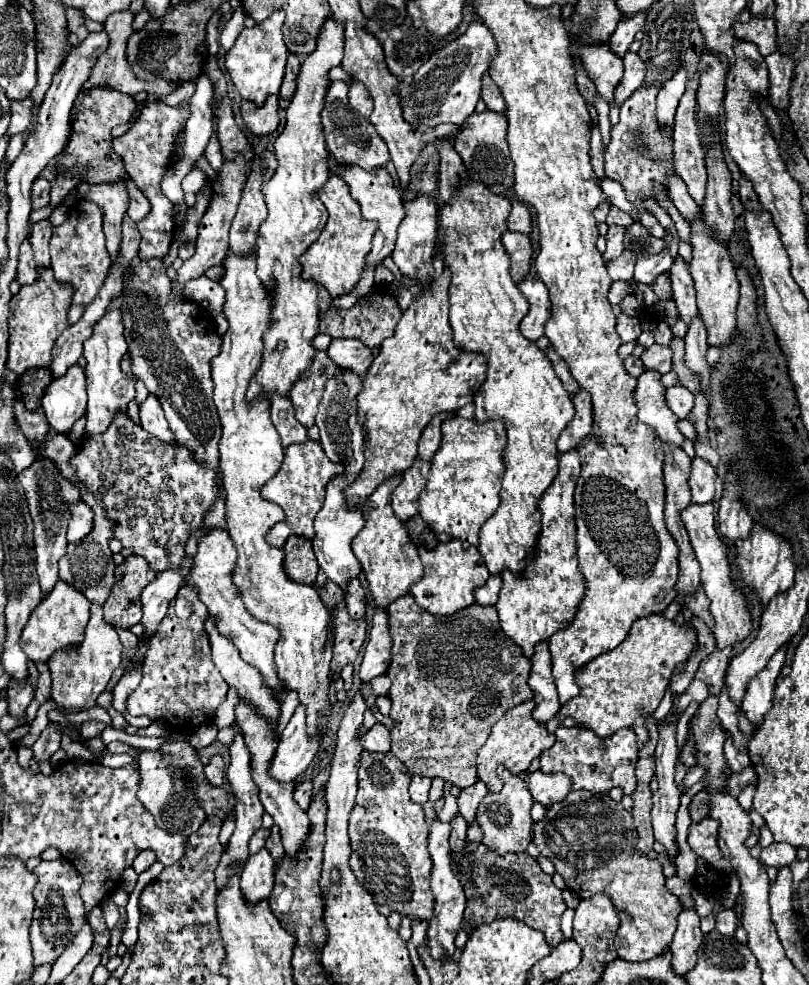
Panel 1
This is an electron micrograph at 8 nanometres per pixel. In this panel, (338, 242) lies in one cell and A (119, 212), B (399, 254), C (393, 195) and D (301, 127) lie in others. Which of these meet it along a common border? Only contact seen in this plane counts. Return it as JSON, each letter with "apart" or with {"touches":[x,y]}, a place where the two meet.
{"A":"apart","B":"apart","C":{"touches":[360,211]},"D":{"touches":[310,246]}}

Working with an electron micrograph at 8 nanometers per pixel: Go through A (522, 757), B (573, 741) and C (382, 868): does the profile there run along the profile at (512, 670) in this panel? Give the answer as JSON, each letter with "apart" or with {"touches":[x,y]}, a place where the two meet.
{"A":{"touches":[490,731]},"B":"apart","C":{"touches":[401,761]}}

